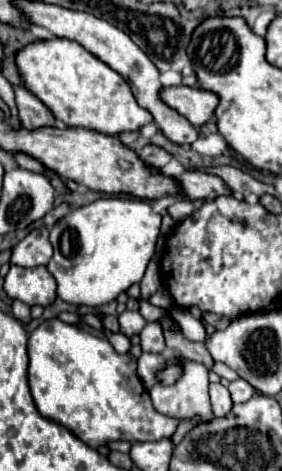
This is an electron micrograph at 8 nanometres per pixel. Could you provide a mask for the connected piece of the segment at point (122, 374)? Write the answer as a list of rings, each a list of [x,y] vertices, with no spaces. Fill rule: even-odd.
[[[61,319],[43,321],[31,335],[27,343],[29,351],[29,389],[35,399],[37,411],[65,429],[69,429],[75,437],[79,437],[89,447],[97,449],[109,441],[129,441],[129,443],[145,443],[159,441],[161,437],[171,437],[177,419],[159,415],[149,399],[145,385],[137,375],[137,361],[131,355],[119,355],[107,339],[95,337],[93,333],[83,331],[77,325],[63,323]]]

